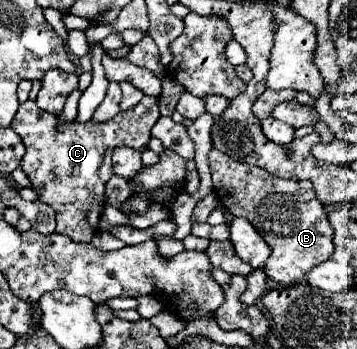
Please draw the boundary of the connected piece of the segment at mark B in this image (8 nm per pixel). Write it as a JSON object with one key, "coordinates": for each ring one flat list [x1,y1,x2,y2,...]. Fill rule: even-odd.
{"coordinates":[[216,148,210,150,208,160,214,192,220,204,234,216,246,218,270,246,272,254,264,264,268,278,282,286,292,286,302,280,308,270,332,256,334,230,326,218,324,204,316,200,310,180,284,180,280,176,272,176,268,170,232,160]]}

